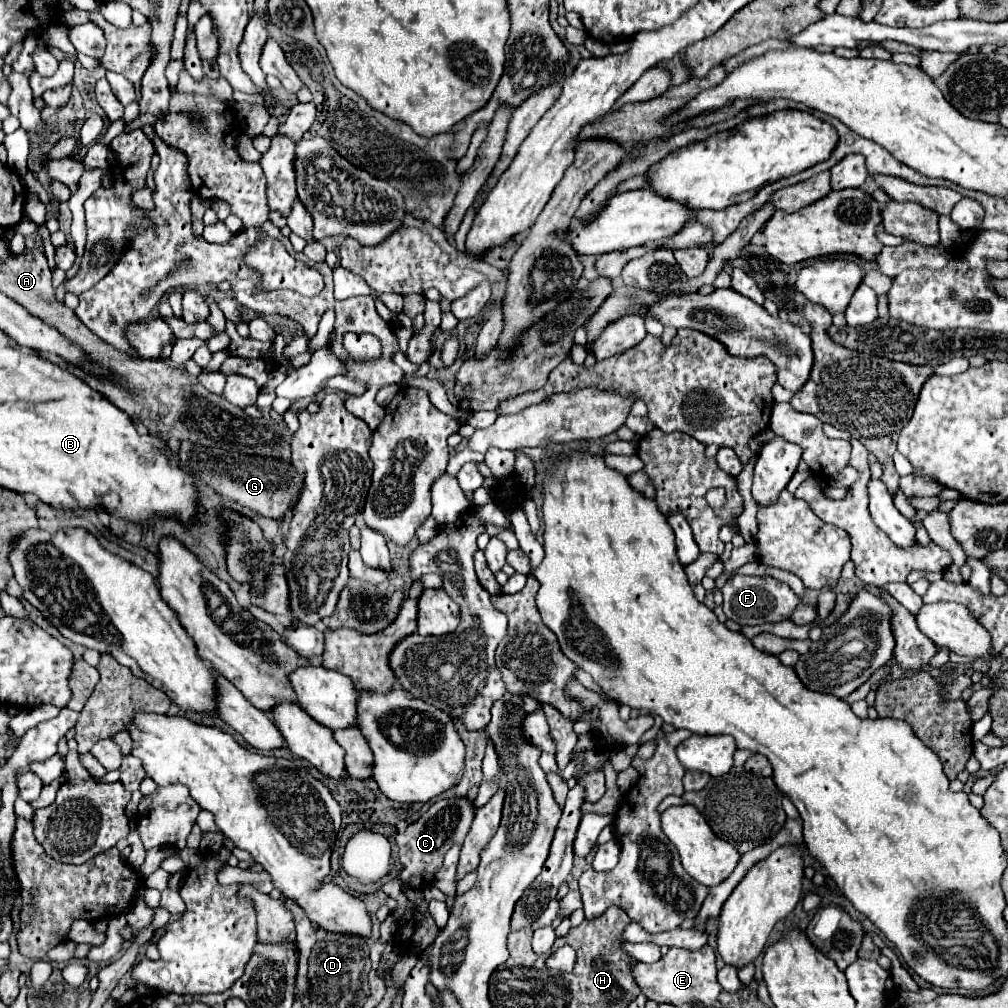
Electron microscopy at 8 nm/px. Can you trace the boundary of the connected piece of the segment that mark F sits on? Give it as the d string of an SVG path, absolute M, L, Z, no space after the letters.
M734 575L728 579L728 583L722 589L724 593L724 613L730 621L738 625L762 625L762 623L776 623L790 617L790 613L796 609L800 599L796 593L786 585L772 577L746 577L746 575Z

